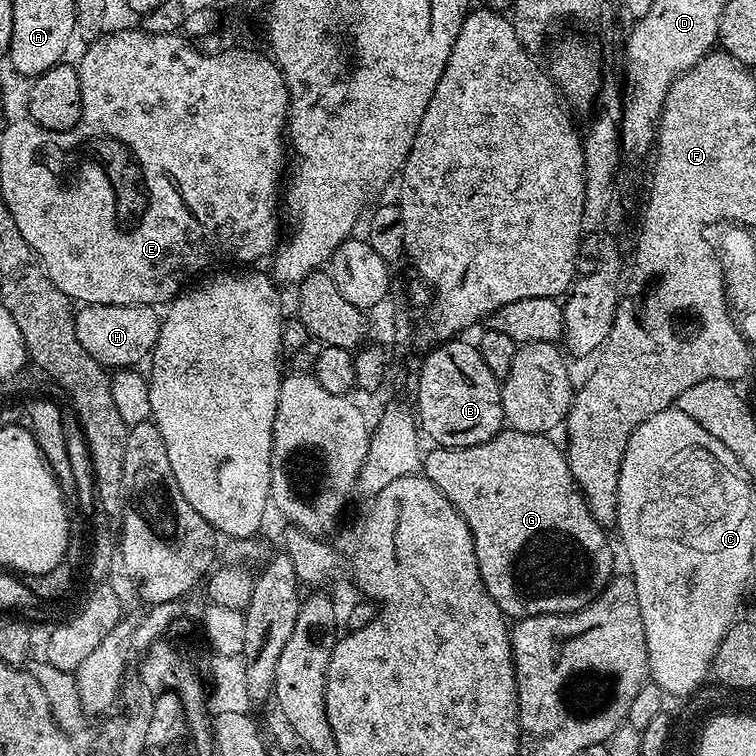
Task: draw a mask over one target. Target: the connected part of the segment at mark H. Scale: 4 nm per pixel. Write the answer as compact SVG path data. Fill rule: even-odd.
M86 304L76 312L76 333L86 354L104 361L108 369L128 370L151 357L161 319L161 313L146 304Z

